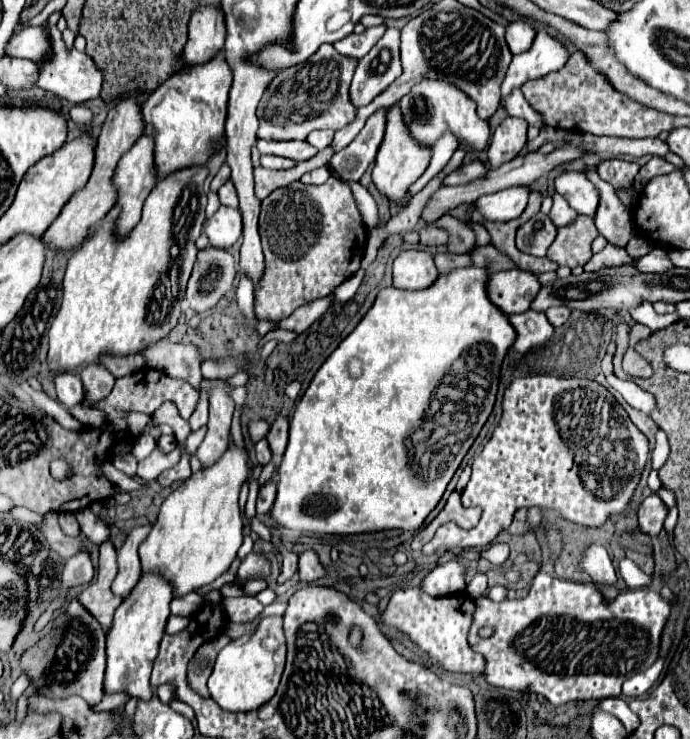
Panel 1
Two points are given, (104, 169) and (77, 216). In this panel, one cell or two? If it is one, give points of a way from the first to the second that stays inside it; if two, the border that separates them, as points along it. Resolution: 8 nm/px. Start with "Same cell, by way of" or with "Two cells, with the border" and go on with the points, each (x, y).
Same cell, by way of (100, 195)

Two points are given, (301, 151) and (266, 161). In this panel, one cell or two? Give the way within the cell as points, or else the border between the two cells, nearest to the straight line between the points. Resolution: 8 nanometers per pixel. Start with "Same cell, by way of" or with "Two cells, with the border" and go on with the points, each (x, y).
Two cells, with the border (262, 154), (286, 157), (289, 159), (293, 159), (293, 161), (296, 162)

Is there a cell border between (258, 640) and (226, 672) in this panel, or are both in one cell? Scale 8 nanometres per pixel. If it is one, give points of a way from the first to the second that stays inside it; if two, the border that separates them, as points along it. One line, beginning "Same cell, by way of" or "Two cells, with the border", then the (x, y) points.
Same cell, by way of (236, 664)

